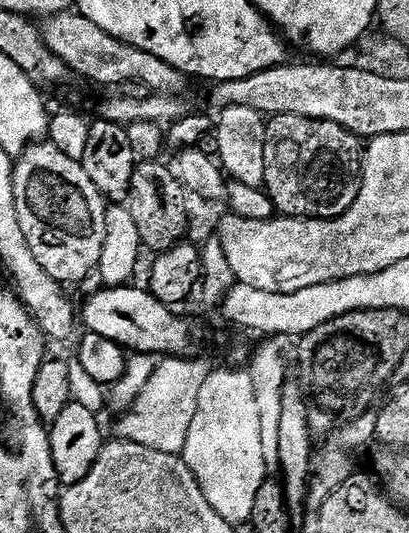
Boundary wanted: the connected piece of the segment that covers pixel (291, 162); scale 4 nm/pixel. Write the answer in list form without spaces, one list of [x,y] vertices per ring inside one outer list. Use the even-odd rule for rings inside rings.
[[[273,115],[266,120],[265,177],[263,187],[272,199],[276,212],[289,219],[335,219],[357,201],[363,184],[365,143],[360,136],[346,131],[333,121],[295,115]]]

